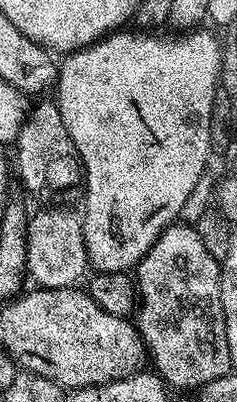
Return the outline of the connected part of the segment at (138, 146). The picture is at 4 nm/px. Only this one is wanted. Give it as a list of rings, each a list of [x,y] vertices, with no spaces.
[[[114,30],[85,48],[70,52],[60,61],[55,85],[55,99],[59,114],[63,114],[63,126],[71,134],[71,142],[77,151],[83,169],[83,189],[85,188],[85,244],[88,246],[89,263],[98,272],[123,272],[132,269],[145,257],[147,250],[165,233],[165,229],[178,219],[185,208],[189,195],[197,188],[211,149],[212,100],[221,79],[221,42],[209,32],[185,32],[182,36],[152,36],[149,30]]]

